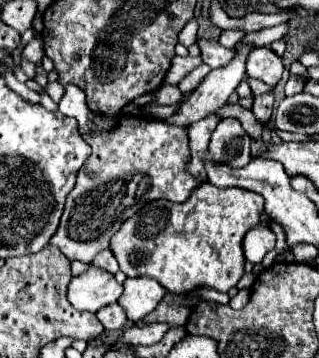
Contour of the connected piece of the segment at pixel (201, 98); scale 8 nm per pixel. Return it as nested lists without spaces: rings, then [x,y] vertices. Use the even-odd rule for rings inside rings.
[[[237,48],[233,64],[225,68],[211,70],[211,74],[191,92],[191,96],[181,104],[181,108],[165,118],[165,124],[189,128],[191,124],[203,120],[209,114],[215,114],[221,106],[227,104],[231,92],[245,78],[245,60],[251,48]]]

